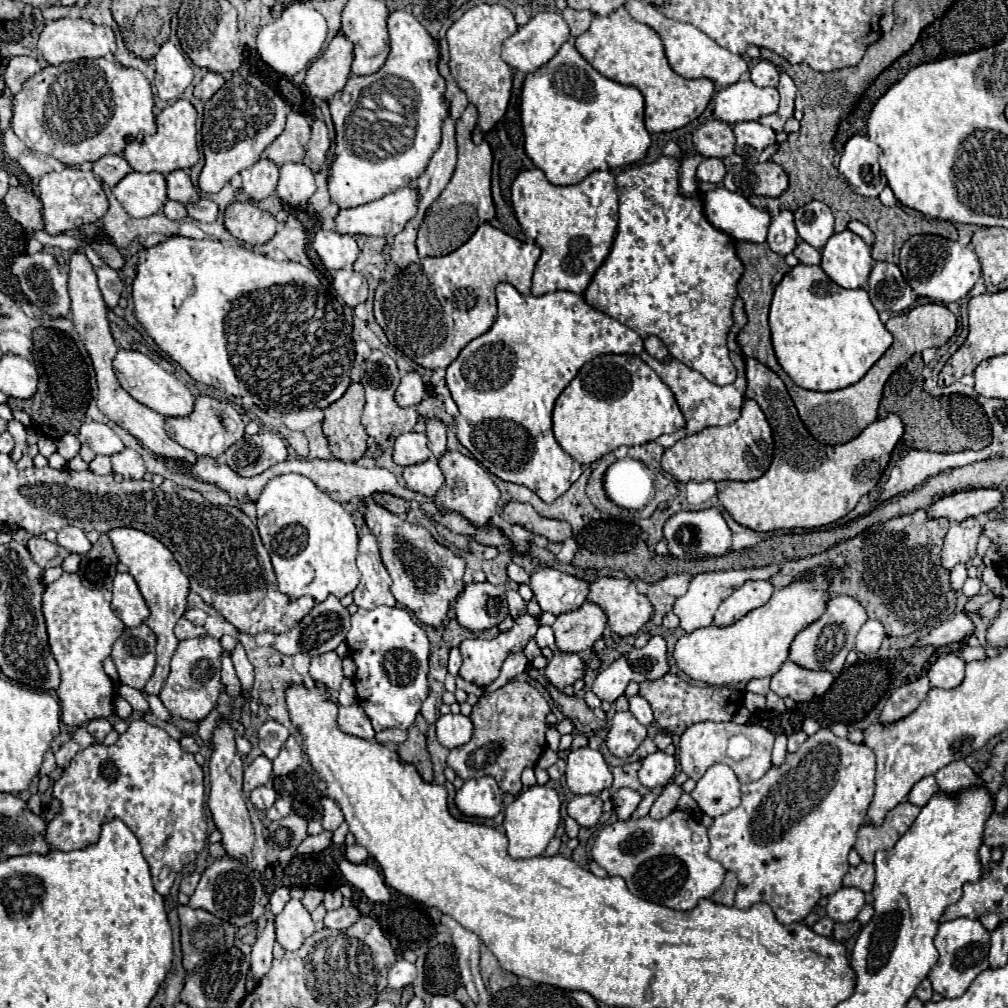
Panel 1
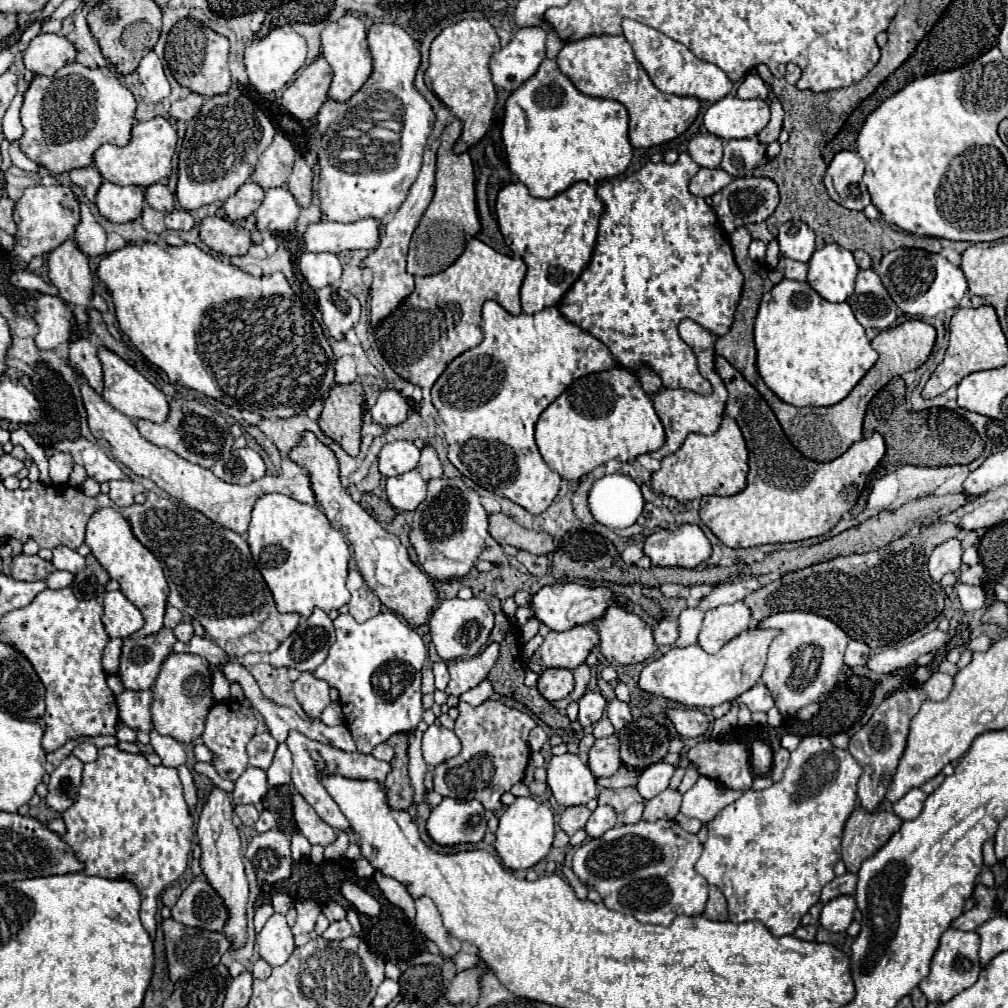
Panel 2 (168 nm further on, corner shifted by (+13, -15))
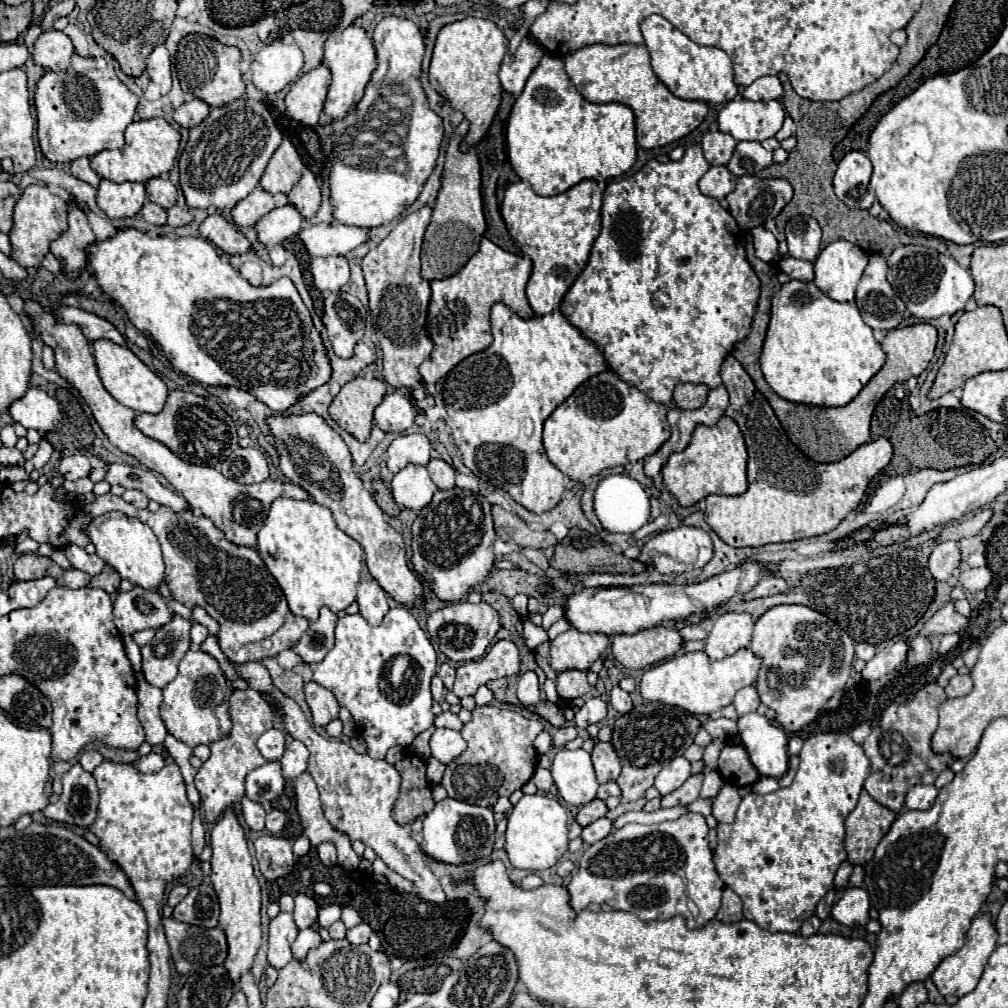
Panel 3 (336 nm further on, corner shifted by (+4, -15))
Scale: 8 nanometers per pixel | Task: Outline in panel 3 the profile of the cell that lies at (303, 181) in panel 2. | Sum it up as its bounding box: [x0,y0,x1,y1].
[288,171,320,219]

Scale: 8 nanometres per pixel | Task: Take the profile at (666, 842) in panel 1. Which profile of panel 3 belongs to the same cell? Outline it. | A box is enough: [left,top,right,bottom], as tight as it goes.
[566,811,724,929]

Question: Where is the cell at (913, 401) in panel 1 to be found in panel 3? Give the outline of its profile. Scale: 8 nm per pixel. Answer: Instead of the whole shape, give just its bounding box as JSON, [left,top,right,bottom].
[872,383,998,477]

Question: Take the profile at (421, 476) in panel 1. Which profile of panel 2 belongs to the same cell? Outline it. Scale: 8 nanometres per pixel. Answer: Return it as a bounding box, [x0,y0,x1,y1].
[387,469,427,511]

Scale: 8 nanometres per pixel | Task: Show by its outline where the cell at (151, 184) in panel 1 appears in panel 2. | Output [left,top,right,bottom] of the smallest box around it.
[95,181,145,223]

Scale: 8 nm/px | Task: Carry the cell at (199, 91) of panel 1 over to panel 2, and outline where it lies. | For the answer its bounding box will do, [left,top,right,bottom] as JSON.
[169,93,205,121]

